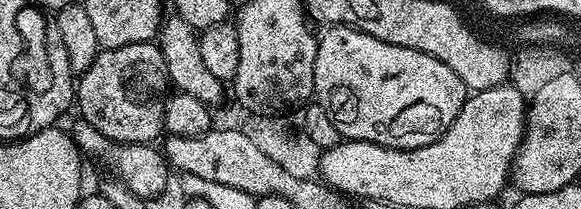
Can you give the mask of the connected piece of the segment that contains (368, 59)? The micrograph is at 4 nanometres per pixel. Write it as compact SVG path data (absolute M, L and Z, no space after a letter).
M329 24L325 29L328 30L324 34L322 32L319 34L316 43L314 87L312 88L312 92L315 100L330 115L334 127L338 127L341 138L350 141L369 141L370 143L385 145L391 149L417 149L423 145L429 145L431 141L437 141L452 126L454 119L458 115L458 111L464 105L466 90L462 79L458 79L458 75L454 75L454 71L450 71L450 67L446 67L446 63L442 63L422 51L414 51L410 47L398 47L394 43L382 43L382 39L378 39L369 33L363 33L362 30L354 28L353 25Z

